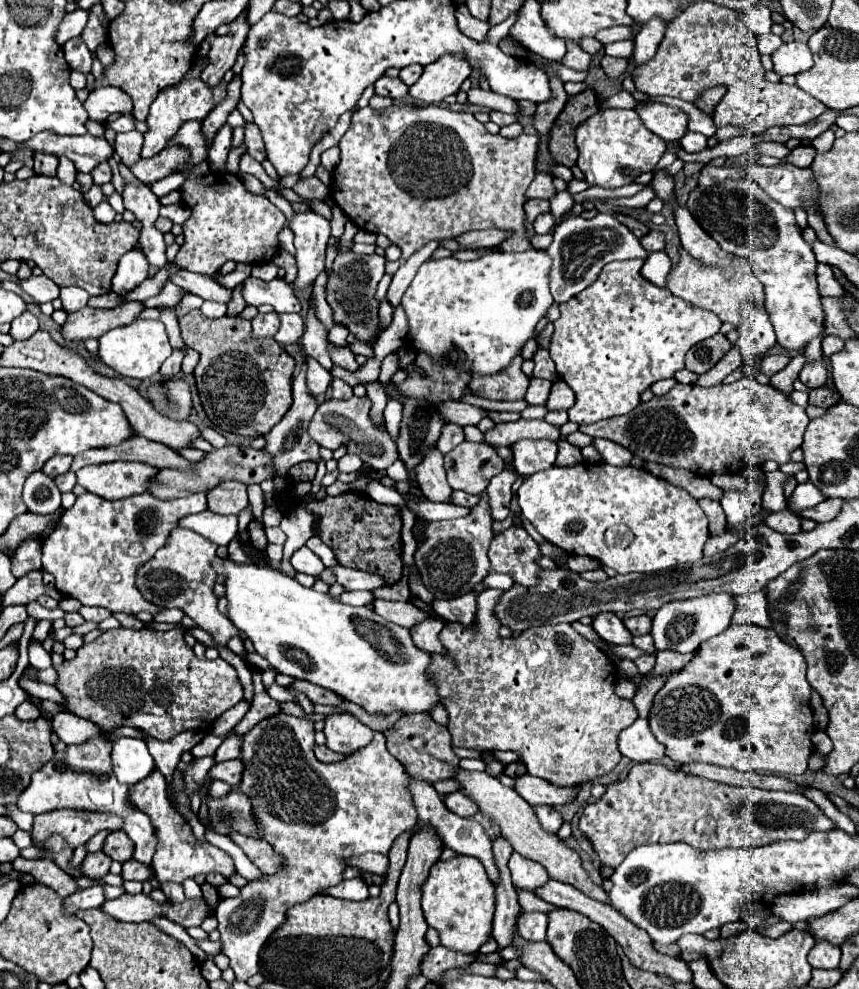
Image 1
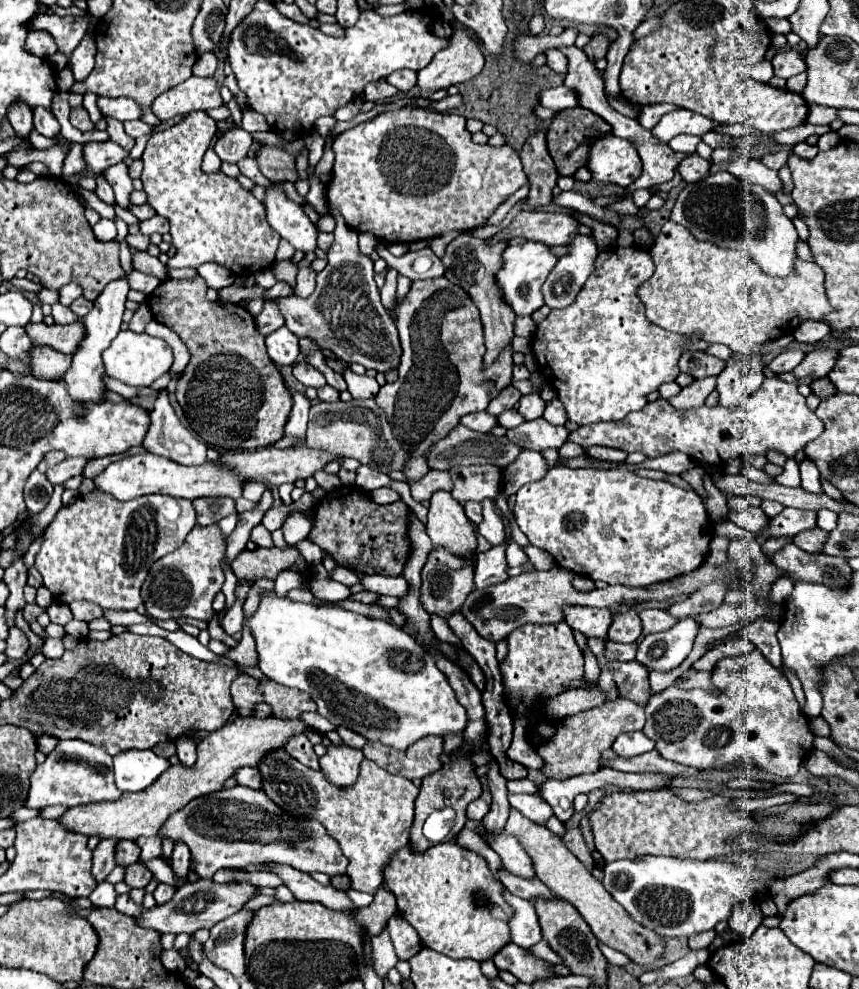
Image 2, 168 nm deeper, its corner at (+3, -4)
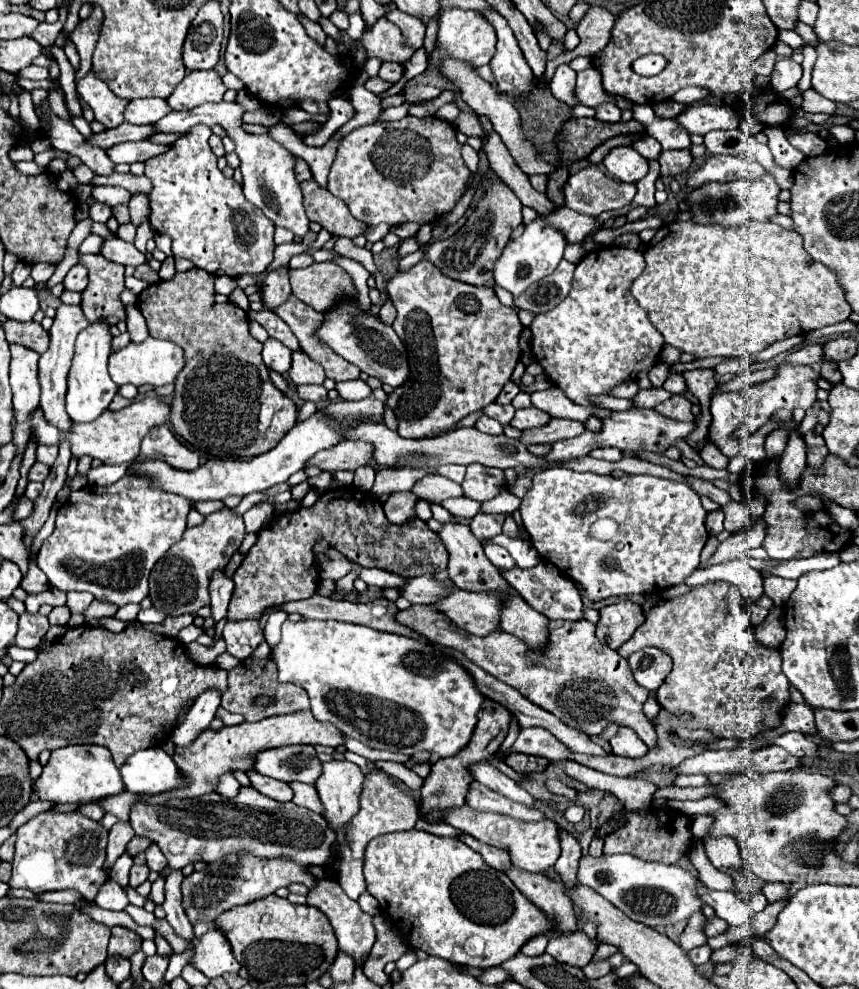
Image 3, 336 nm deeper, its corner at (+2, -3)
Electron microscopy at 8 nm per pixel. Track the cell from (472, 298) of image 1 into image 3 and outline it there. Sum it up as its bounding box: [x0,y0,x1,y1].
[494,220,568,296]

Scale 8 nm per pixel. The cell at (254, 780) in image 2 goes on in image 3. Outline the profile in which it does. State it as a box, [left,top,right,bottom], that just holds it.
[248,772,292,802]

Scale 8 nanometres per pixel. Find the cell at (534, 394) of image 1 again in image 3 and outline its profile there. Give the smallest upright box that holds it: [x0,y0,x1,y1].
[512,406,550,430]

